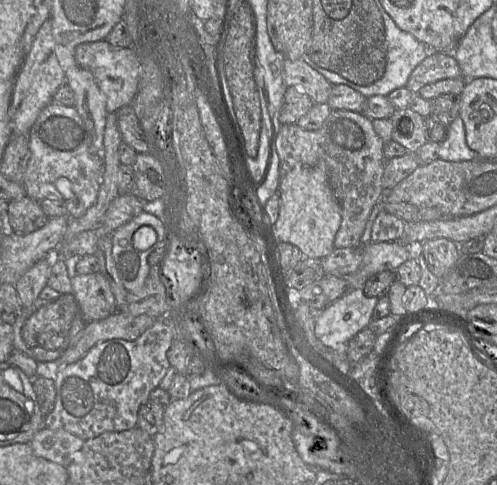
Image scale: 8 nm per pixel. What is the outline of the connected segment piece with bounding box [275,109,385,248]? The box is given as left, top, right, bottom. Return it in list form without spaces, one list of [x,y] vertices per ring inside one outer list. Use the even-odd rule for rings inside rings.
[[[336,109],[317,130],[304,130],[296,123],[281,125],[276,135],[276,150],[279,157],[280,180],[295,166],[317,166],[325,169],[328,182],[341,207],[341,223],[334,239],[335,248],[362,246],[363,235],[369,215],[379,200],[383,200],[382,175],[385,168],[384,142],[374,130],[373,122],[362,112]]]

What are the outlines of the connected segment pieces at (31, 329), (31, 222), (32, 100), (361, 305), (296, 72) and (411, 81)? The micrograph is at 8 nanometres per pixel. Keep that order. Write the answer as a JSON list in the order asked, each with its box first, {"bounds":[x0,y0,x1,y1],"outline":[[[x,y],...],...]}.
[{"bounds":[21,294,79,350],"outline":[[[62,294],[40,307],[23,324],[21,335],[29,347],[55,350],[61,347],[79,313],[72,294]]]},{"bounds":[8,197,48,234],"outline":[[[19,197],[8,202],[8,221],[12,231],[29,234],[42,228],[48,221],[40,202],[28,197]]]},{"bounds":[9,19,65,137],"outline":[[[47,19],[38,30],[30,51],[25,55],[14,81],[9,107],[11,137],[29,134],[39,113],[52,101],[57,89],[65,82],[65,74],[55,53],[55,39],[52,34],[51,19]]]},{"bounds":[315,289,379,351],"outline":[[[348,289],[344,295],[322,309],[315,322],[316,337],[335,351],[345,351],[349,340],[367,328],[372,321],[372,313],[378,299],[379,297],[366,296],[363,289]]]},{"bounds":[284,59,332,103],"outline":[[[302,59],[285,60],[284,82],[305,92],[313,103],[327,103],[332,89],[332,84]]]},{"bounds":[405,51,461,95],"outline":[[[430,51],[412,71],[405,87],[416,95],[427,84],[458,77],[461,70],[453,53]]]}]

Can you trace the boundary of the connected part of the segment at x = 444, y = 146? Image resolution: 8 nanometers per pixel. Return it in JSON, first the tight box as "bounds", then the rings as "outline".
{"bounds":[439,115,478,162],"outline":[[[460,115],[447,127],[446,138],[439,146],[439,158],[452,162],[478,159],[478,155],[467,146],[465,127]]]}

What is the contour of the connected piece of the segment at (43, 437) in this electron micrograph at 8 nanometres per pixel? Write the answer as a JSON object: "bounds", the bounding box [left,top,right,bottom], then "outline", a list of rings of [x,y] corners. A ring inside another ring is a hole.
{"bounds":[29,428,84,466],"outline":[[[41,428],[29,442],[33,453],[64,466],[71,463],[74,454],[81,449],[84,440],[66,430]]]}

